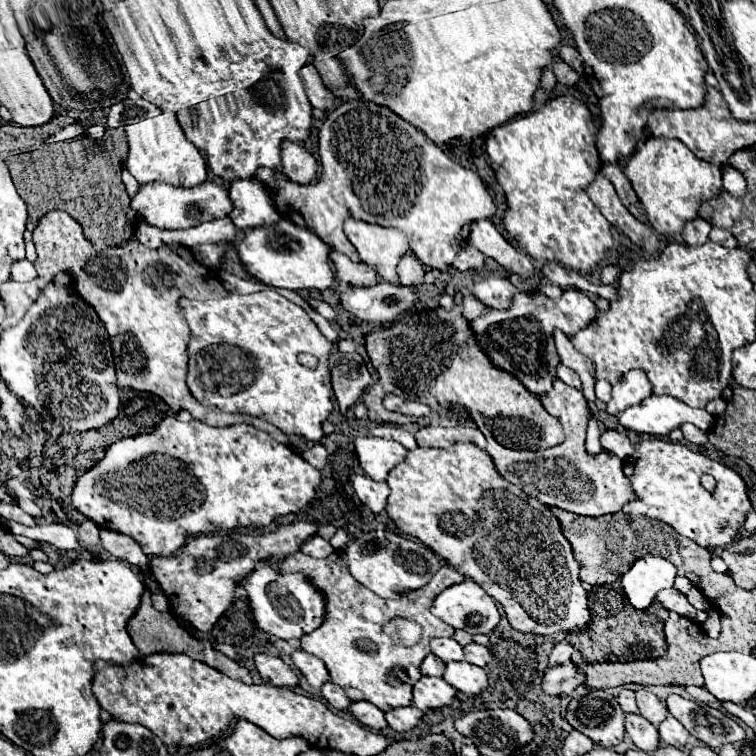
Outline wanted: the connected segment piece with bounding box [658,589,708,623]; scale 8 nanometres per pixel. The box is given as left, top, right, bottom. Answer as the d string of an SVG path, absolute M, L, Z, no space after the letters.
M664 589L664 591L660 591L660 593L658 593L658 601L660 601L668 611L674 611L674 613L678 613L678 615L682 615L682 617L688 617L688 619L696 621L696 623L704 623L706 617L708 617L706 611L696 611L696 609L688 603L686 595L682 595L682 593L676 591L676 589Z

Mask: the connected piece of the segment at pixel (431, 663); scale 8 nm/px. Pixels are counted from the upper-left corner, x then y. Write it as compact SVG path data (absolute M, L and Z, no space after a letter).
M430 653L430 655L422 661L420 671L422 671L422 675L442 677L442 673L444 673L444 661L442 661L442 659L438 659L436 655L432 655L432 653Z

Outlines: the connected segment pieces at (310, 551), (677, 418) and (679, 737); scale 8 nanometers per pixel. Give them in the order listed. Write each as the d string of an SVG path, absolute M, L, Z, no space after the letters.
M314 535L314 537L310 537L310 539L300 547L300 551L306 553L306 555L310 555L310 557L328 557L328 555L334 553L334 547L332 547L326 539Z
M650 395L642 403L628 407L618 419L624 429L648 435L668 435L686 421L692 421L702 431L708 431L714 423L706 409L692 409L668 395Z
M668 715L658 725L658 733L666 745L674 745L674 747L684 747L690 737L690 733L684 729L684 725L678 719L674 719L672 715Z

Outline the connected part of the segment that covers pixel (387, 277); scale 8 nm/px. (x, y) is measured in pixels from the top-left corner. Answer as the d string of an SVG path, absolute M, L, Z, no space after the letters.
M350 217L344 223L344 233L356 247L362 263L370 265L384 281L394 285L398 283L396 265L400 257L408 251L408 241L402 231L370 225Z

